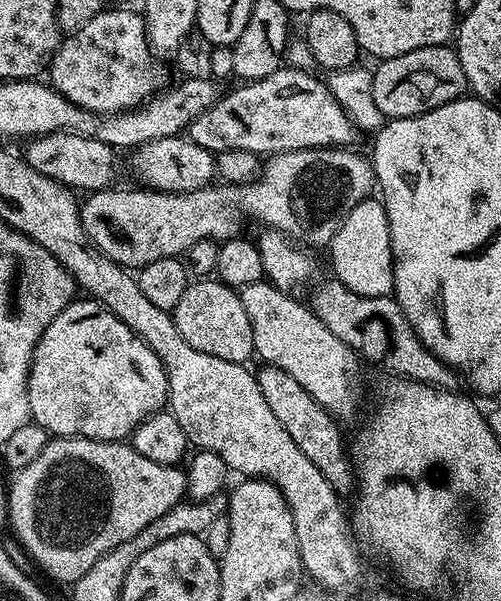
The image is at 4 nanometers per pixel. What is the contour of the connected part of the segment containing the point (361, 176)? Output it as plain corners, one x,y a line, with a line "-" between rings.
323,147
315,151
284,151
278,155
270,155
264,160
257,176
250,183
237,185
210,185
198,191
172,194
168,191
113,191
106,189
94,191
89,199
80,204
81,224
85,236
94,247
98,247
111,261
115,261
126,269
140,269
151,261
159,261
163,257
181,257
195,245
195,241
215,239
224,241
238,238
241,231
241,211
249,219
254,219
265,229
283,233
294,243
300,243
310,249
328,248
335,237
339,225
365,199
375,191
373,164
357,152
357,149
340,147

